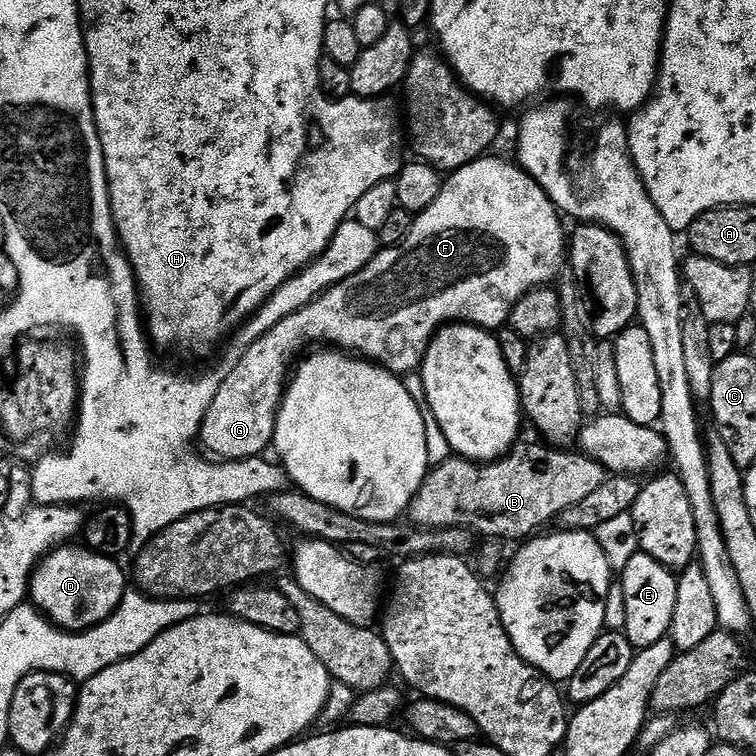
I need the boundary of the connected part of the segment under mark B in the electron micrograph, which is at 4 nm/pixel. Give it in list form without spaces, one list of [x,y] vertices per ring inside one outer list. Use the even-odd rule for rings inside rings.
[[[543,443],[522,444],[491,462],[464,460],[464,468],[451,468],[448,464],[440,464],[436,468],[435,465],[408,507],[407,519],[418,528],[470,528],[481,537],[488,536],[484,538],[505,536],[508,540],[523,541],[539,533],[543,524],[551,525],[562,511],[580,504],[608,477],[605,467],[582,452],[559,450]]]

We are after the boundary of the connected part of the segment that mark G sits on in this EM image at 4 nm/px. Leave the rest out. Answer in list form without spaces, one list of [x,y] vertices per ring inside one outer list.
[[[264,336],[239,353],[238,359],[232,373],[221,379],[220,389],[214,402],[210,402],[198,437],[205,450],[213,452],[208,454],[224,462],[248,462],[251,456],[267,448],[269,451],[276,435],[280,401],[286,391],[283,382],[274,382],[274,362],[264,362]]]

